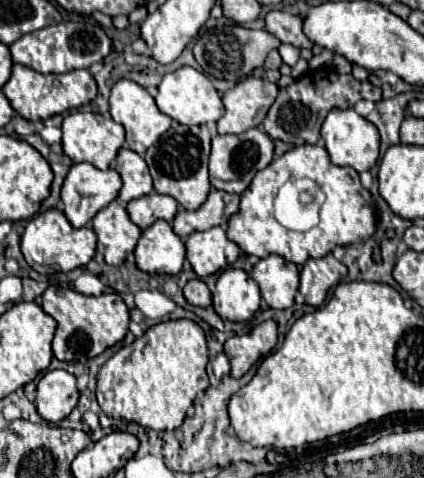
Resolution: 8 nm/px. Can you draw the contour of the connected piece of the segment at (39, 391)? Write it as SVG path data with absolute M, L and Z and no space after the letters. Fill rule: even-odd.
M48 371L36 387L36 409L42 419L58 423L70 415L78 403L76 377L68 371Z

